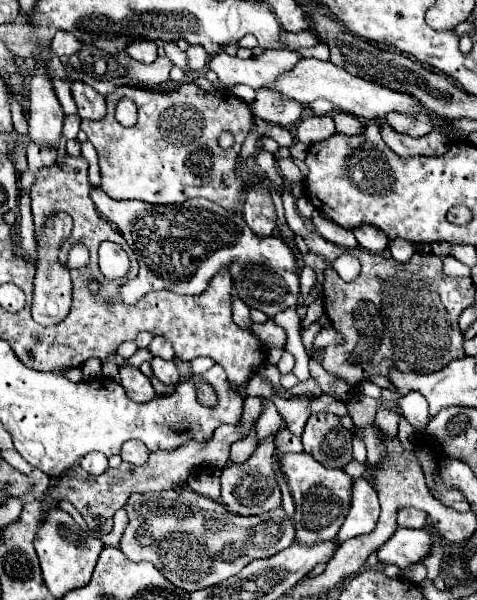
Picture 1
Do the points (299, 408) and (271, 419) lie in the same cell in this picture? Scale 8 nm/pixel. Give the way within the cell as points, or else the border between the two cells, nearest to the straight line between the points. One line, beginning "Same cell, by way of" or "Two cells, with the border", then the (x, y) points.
Two cells, with the border (271, 400), (275, 404), (277, 411), (279, 411), (279, 413), (283, 416), (283, 419), (285, 419), (287, 428)

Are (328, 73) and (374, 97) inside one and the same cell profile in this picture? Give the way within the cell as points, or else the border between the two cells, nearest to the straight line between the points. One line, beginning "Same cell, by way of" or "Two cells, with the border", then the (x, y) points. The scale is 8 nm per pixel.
Same cell, by way of (347, 91)

